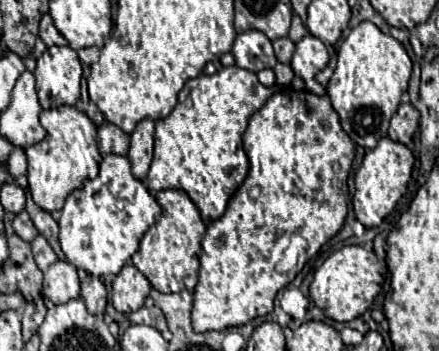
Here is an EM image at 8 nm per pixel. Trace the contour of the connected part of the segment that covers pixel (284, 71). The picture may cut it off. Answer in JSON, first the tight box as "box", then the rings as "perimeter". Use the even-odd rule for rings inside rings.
{"box":[274,62,295,85],"perimeter":[[[278,62],[274,68],[276,75],[276,84],[277,85],[289,85],[295,74],[292,71],[290,64],[283,64]]]}

